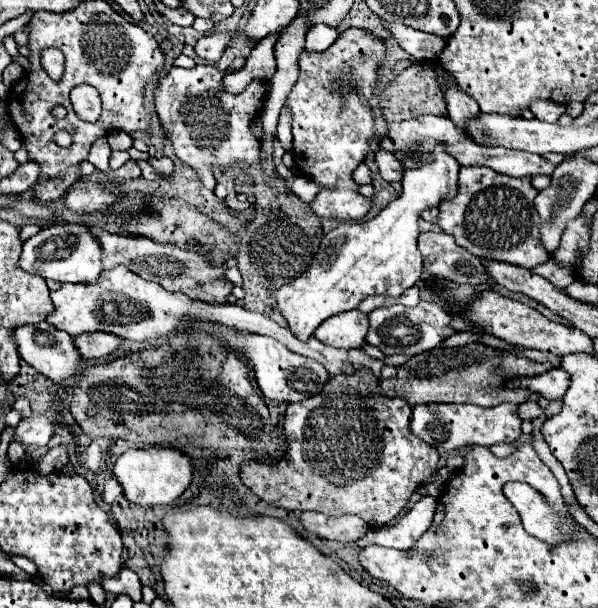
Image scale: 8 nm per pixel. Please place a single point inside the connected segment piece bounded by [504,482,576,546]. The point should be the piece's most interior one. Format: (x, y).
(539, 520)

